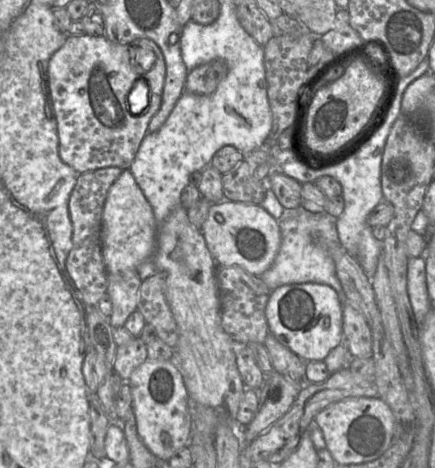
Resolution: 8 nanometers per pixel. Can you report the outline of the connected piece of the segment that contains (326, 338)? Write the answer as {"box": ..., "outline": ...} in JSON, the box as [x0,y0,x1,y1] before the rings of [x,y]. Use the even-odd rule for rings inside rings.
{"box":[265,284,343,362],"outline":[[[286,284],[270,292],[265,316],[269,333],[298,357],[306,362],[323,361],[332,349],[343,343],[342,307],[337,292],[328,285]]]}

